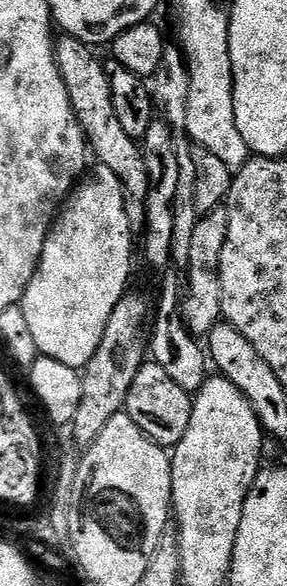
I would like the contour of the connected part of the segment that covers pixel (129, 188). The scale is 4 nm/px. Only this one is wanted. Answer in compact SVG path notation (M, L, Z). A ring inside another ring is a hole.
M63 35L60 38L54 42L55 62L65 83L65 91L69 91L69 103L87 136L94 160L109 167L121 183L125 195L125 215L131 224L132 234L142 234L147 228L147 196L151 184L145 171L140 142L134 141L121 127L121 119L117 119L117 107L113 107L113 87L109 83L106 64L102 60L99 62L95 54L98 52L76 37Z

